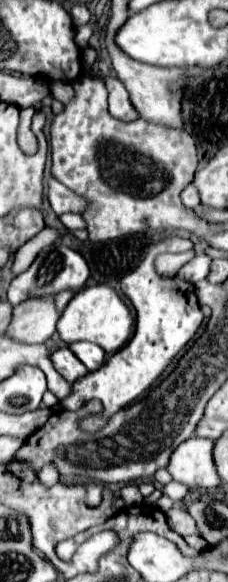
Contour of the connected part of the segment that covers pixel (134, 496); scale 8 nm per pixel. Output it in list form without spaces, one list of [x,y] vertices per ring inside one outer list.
[[[124,485],[122,489],[120,489],[120,497],[124,499],[124,505],[128,507],[128,505],[140,505],[142,503],[142,495],[140,495],[140,491],[138,491],[138,487],[136,485]]]

